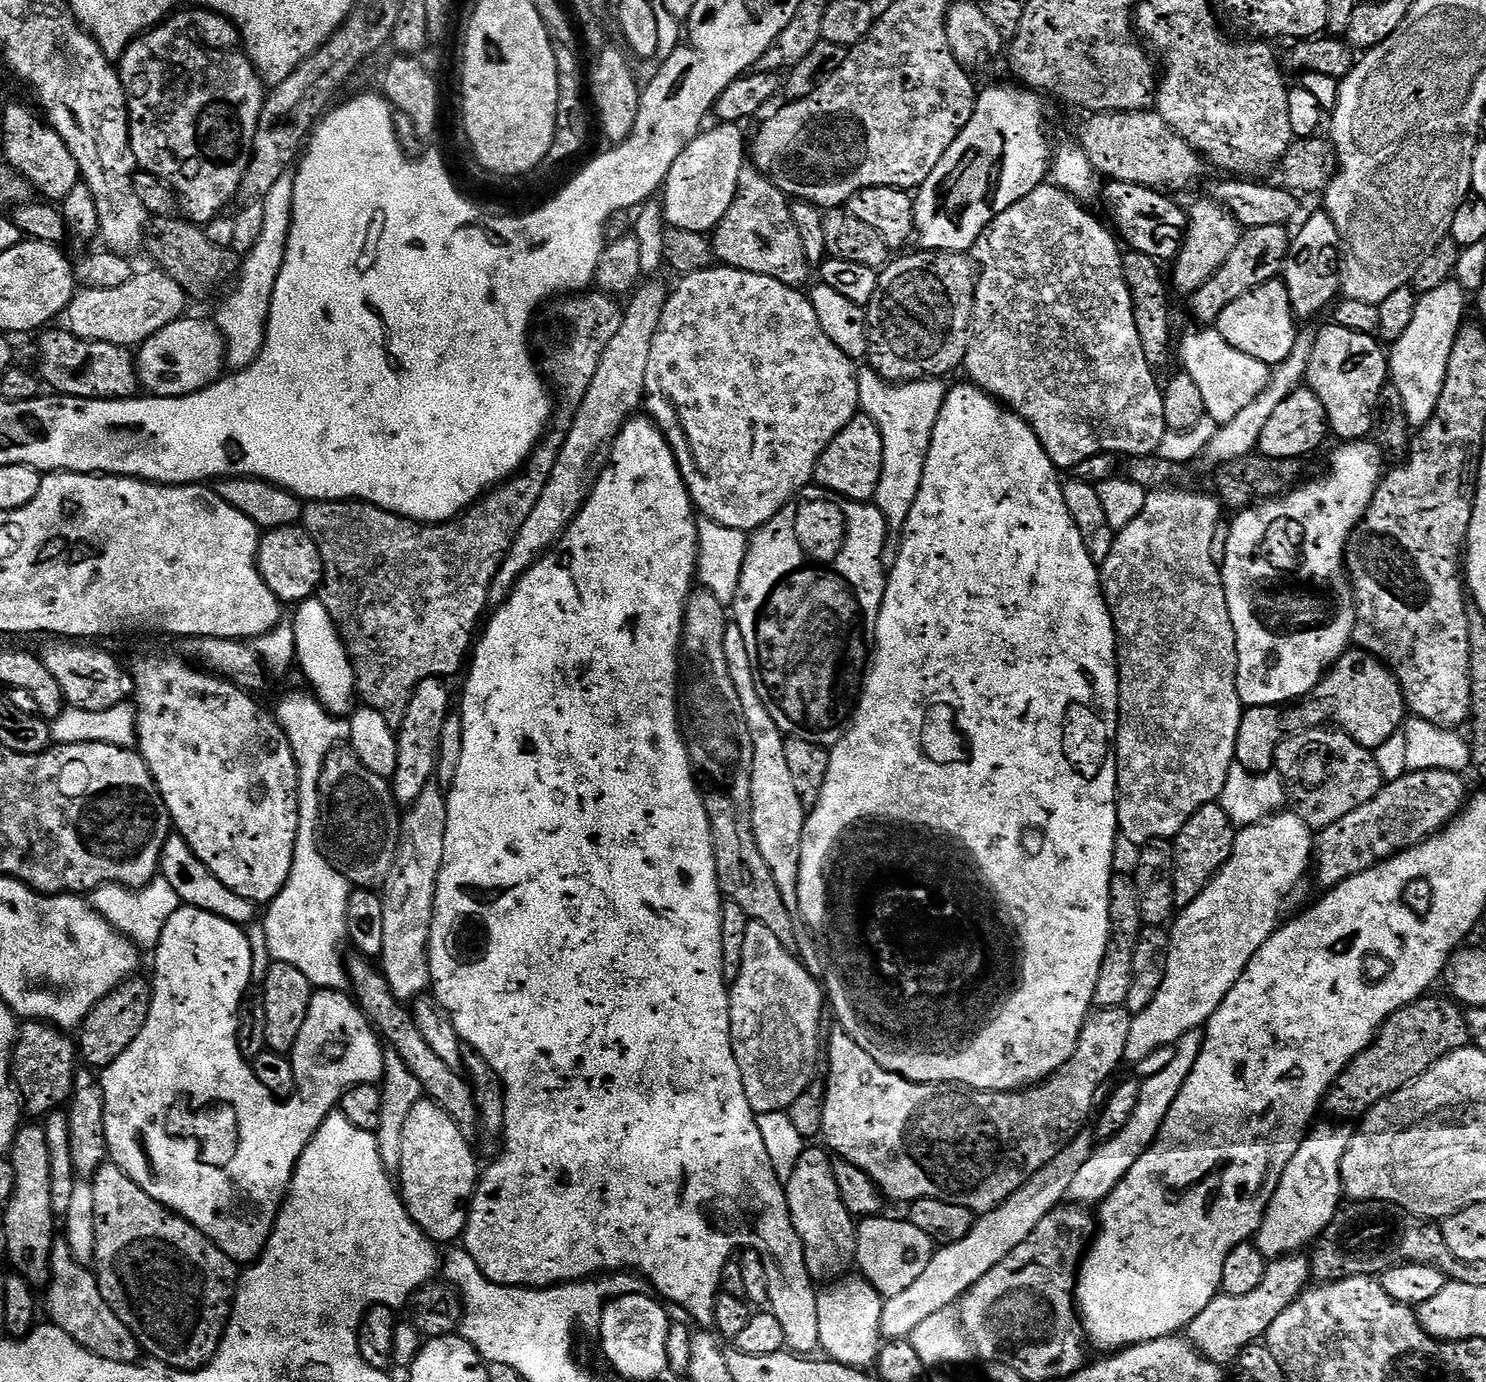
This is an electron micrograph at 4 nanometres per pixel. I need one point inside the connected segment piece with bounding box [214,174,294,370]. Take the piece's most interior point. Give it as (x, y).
(243, 317)

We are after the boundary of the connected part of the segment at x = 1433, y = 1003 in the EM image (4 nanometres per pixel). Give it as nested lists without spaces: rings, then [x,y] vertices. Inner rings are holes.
[[[1443,998],[1444,1000],[1428,999],[1415,1000],[1413,1004],[1408,1004],[1385,1020],[1376,1039],[1372,1041],[1372,1045],[1352,1059],[1346,1066],[1344,1073],[1329,1088],[1328,1095],[1324,1097],[1322,1105],[1325,1113],[1328,1111],[1330,1115],[1337,1116],[1340,1119],[1337,1121],[1340,1122],[1352,1122],[1348,1121],[1352,1119],[1355,1121],[1357,1118],[1363,1117],[1364,1113],[1379,1100],[1393,1096],[1398,1090],[1405,1088],[1407,1084],[1413,1084],[1422,1073],[1427,1072],[1446,1054],[1459,1048],[1469,1047],[1468,1018],[1462,1011],[1461,1005],[1448,998]]]

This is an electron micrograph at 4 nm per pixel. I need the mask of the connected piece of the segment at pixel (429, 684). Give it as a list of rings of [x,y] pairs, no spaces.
[[[439,676],[426,678],[410,698],[410,706],[406,710],[406,718],[400,723],[396,733],[398,742],[398,770],[394,770],[391,778],[392,797],[397,805],[412,804],[418,794],[433,779],[436,771],[436,759],[440,757],[440,739],[442,726],[448,721],[448,688]]]

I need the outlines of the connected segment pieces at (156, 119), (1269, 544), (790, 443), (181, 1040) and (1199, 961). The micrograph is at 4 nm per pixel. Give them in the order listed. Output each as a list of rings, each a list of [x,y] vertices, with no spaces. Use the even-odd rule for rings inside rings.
[[[185,7],[161,20],[155,28],[149,28],[147,32],[131,40],[128,48],[120,55],[118,71],[124,87],[124,97],[128,100],[128,123],[134,126],[135,131],[136,128],[140,131],[140,140],[138,136],[139,167],[172,187],[172,191],[178,197],[178,208],[183,219],[191,220],[193,224],[201,226],[209,224],[215,216],[221,215],[227,209],[224,207],[232,198],[234,200],[237,197],[242,178],[246,174],[248,164],[252,161],[252,143],[254,134],[258,130],[258,118],[262,114],[266,95],[266,85],[256,72],[256,67],[250,62],[248,53],[244,51],[239,30],[233,26],[232,21],[227,20],[218,12],[210,12],[207,8]]]
[[[1367,439],[1344,442],[1332,452],[1328,460],[1328,473],[1317,478],[1313,484],[1305,483],[1297,486],[1274,500],[1265,500],[1259,506],[1253,506],[1237,511],[1236,521],[1231,521],[1226,542],[1226,558],[1222,565],[1224,577],[1224,589],[1226,590],[1226,602],[1230,610],[1230,622],[1234,622],[1234,634],[1236,635],[1236,653],[1238,654],[1238,674],[1236,685],[1240,695],[1241,704],[1249,708],[1258,706],[1288,706],[1301,698],[1307,697],[1316,688],[1316,684],[1329,668],[1335,664],[1338,657],[1349,651],[1352,644],[1352,630],[1356,625],[1356,604],[1352,598],[1352,582],[1346,575],[1344,566],[1344,548],[1348,544],[1352,532],[1364,519],[1364,512],[1370,506],[1374,498],[1376,488],[1386,471],[1385,457],[1376,443]]]
[[[713,266],[701,272],[689,272],[681,280],[684,281],[677,288],[673,287],[669,291],[668,301],[662,310],[662,318],[658,322],[658,334],[654,334],[654,342],[650,342],[650,363],[646,365],[646,386],[644,387],[646,408],[648,404],[649,412],[647,412],[647,415],[654,421],[660,433],[668,439],[674,458],[678,462],[678,470],[688,487],[688,493],[692,499],[695,511],[705,520],[713,520],[722,526],[730,526],[734,530],[742,530],[751,534],[766,522],[770,522],[770,518],[777,516],[791,500],[795,500],[797,494],[803,488],[807,488],[813,483],[816,474],[816,463],[822,454],[822,450],[826,450],[826,446],[830,446],[830,442],[840,433],[842,426],[846,426],[846,422],[850,422],[858,415],[860,407],[860,395],[858,394],[858,382],[856,381],[858,368],[853,360],[846,354],[842,354],[842,350],[838,350],[838,346],[834,346],[834,342],[830,342],[830,338],[826,338],[826,330],[822,330],[822,326],[818,322],[818,314],[814,314],[814,306],[811,299],[799,288],[791,288],[774,278],[766,278],[762,274],[750,274],[737,268],[726,268],[723,266]]]
[[[182,906],[166,922],[162,930],[162,938],[157,942],[154,955],[156,955],[156,977],[151,977],[152,1005],[150,1014],[146,1018],[146,1026],[142,1026],[142,1034],[126,1046],[124,1053],[108,1068],[103,1069],[100,1076],[100,1085],[106,1098],[106,1142],[108,1143],[108,1155],[111,1163],[117,1164],[123,1172],[150,1198],[154,1198],[159,1204],[165,1204],[171,1212],[176,1212],[182,1218],[186,1218],[206,1238],[210,1238],[225,1252],[237,1265],[247,1266],[259,1260],[269,1238],[272,1237],[272,1228],[276,1224],[276,1216],[280,1207],[284,1205],[284,1197],[288,1195],[292,1187],[292,1176],[296,1173],[296,1164],[300,1156],[306,1150],[306,1146],[314,1138],[318,1126],[326,1122],[326,1118],[337,1111],[339,1102],[344,1096],[344,1091],[356,1084],[379,1085],[384,1078],[384,1053],[385,1045],[378,1035],[368,1017],[355,1002],[355,999],[344,990],[316,990],[312,993],[310,1010],[306,1022],[302,1025],[302,1034],[298,1042],[293,1046],[290,1059],[294,1066],[294,1078],[296,1090],[291,1096],[281,1102],[272,1095],[262,1082],[252,1072],[252,1065],[244,1059],[238,1050],[238,1010],[245,992],[250,987],[248,975],[252,972],[252,944],[241,925],[234,922],[226,922],[226,918],[218,918],[206,910],[198,910]]]
[[[1288,810],[1283,814],[1269,816],[1262,824],[1249,824],[1241,827],[1236,833],[1236,841],[1234,842],[1234,850],[1230,854],[1230,858],[1222,866],[1222,870],[1217,876],[1211,880],[1206,886],[1206,890],[1202,890],[1202,894],[1198,894],[1198,898],[1189,908],[1183,909],[1175,917],[1174,923],[1170,928],[1170,954],[1166,962],[1166,978],[1162,982],[1162,986],[1158,990],[1158,994],[1154,994],[1154,1002],[1150,1002],[1150,1006],[1146,1006],[1146,1010],[1135,1013],[1130,1022],[1130,1034],[1126,1038],[1126,1050],[1124,1051],[1125,1061],[1129,1065],[1135,1066],[1142,1062],[1142,1058],[1146,1058],[1150,1054],[1154,1054],[1154,1050],[1159,1048],[1167,1048],[1175,1046],[1177,1042],[1185,1036],[1190,1030],[1195,1028],[1203,1029],[1207,1025],[1208,1019],[1217,1012],[1222,1006],[1222,1002],[1226,998],[1226,994],[1230,994],[1230,990],[1234,986],[1234,982],[1238,982],[1240,975],[1246,970],[1248,963],[1254,958],[1254,954],[1258,954],[1258,950],[1269,940],[1282,923],[1280,911],[1284,908],[1284,903],[1288,900],[1288,895],[1299,886],[1304,880],[1304,875],[1309,875],[1310,869],[1314,864],[1314,832],[1309,828],[1306,822],[1302,822],[1302,818],[1298,818],[1295,812]]]

